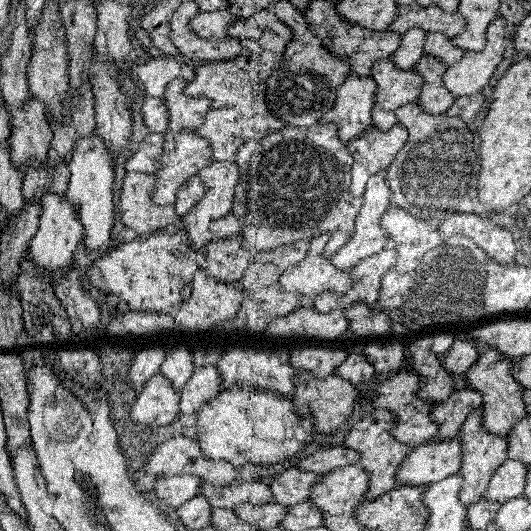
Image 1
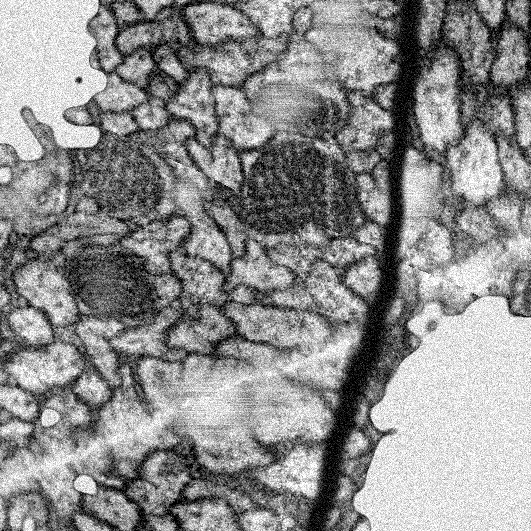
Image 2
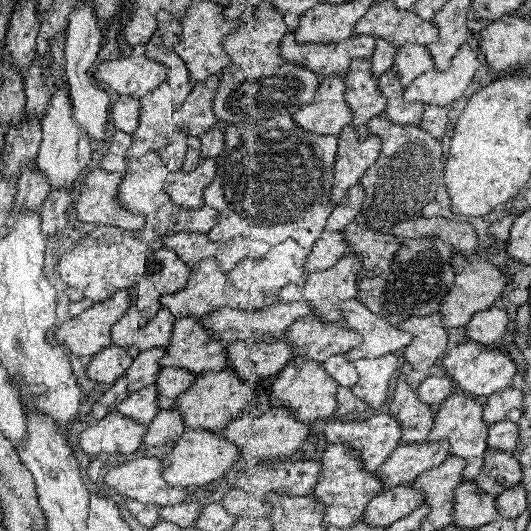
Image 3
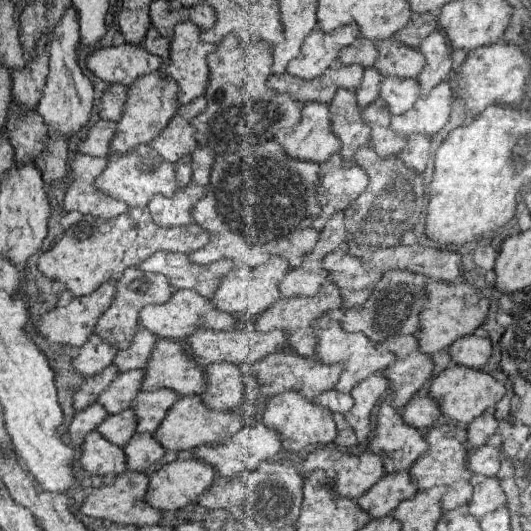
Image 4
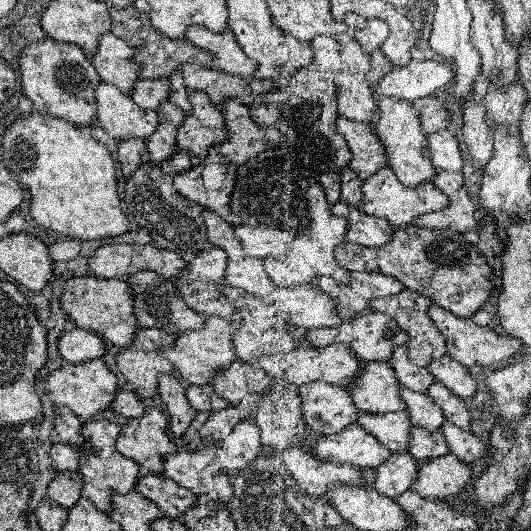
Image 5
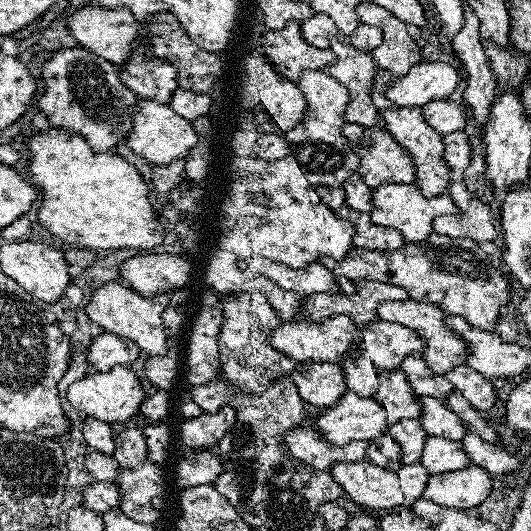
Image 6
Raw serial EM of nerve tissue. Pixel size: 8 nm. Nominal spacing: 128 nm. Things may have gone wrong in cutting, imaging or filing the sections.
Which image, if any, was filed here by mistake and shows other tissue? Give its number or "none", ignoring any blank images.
none

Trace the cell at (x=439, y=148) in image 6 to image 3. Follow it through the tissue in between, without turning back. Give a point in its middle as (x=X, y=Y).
(x=163, y=116)

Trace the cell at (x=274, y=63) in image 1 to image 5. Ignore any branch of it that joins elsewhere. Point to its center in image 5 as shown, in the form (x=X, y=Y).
(x=356, y=102)

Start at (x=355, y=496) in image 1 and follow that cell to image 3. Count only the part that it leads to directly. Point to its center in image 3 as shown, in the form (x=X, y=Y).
(x=301, y=520)

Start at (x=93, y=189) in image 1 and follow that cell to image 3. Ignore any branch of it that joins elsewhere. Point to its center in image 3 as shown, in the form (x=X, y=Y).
(x=89, y=102)

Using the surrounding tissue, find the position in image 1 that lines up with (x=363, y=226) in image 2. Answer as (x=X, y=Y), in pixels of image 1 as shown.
(x=221, y=221)

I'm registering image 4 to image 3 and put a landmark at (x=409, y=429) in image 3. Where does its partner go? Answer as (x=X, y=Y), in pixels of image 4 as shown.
(x=406, y=446)

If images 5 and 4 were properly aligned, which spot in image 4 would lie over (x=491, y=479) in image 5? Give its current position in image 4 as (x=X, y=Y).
(x=35, y=466)

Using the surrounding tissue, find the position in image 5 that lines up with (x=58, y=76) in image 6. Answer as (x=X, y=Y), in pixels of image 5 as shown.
(x=48, y=78)

